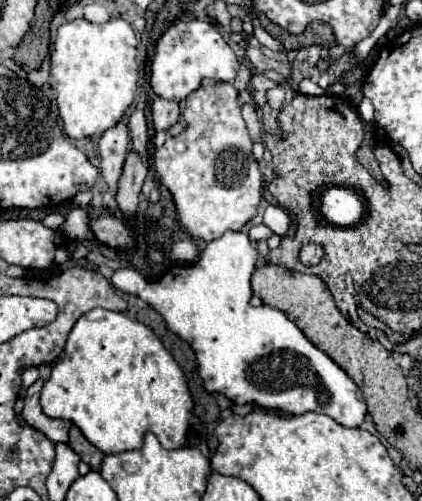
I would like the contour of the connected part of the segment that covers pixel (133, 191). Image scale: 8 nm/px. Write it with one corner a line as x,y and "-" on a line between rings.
131,150
123,166
123,176
119,180
119,192
115,196
119,208
129,218
137,210
137,198
139,198
139,192
147,174
149,174
149,164
145,164
141,156

